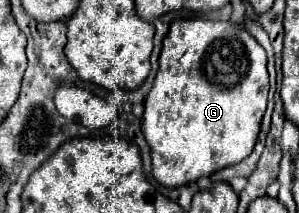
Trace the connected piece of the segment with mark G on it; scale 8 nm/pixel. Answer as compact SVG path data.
M186 18L174 20L164 38L160 68L144 102L141 130L152 150L152 176L168 188L178 188L238 164L254 150L268 98L264 48L236 22Z

